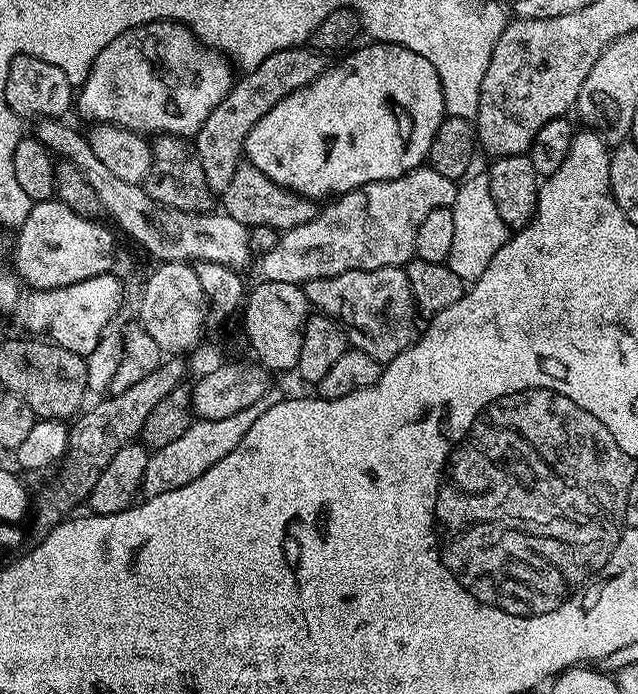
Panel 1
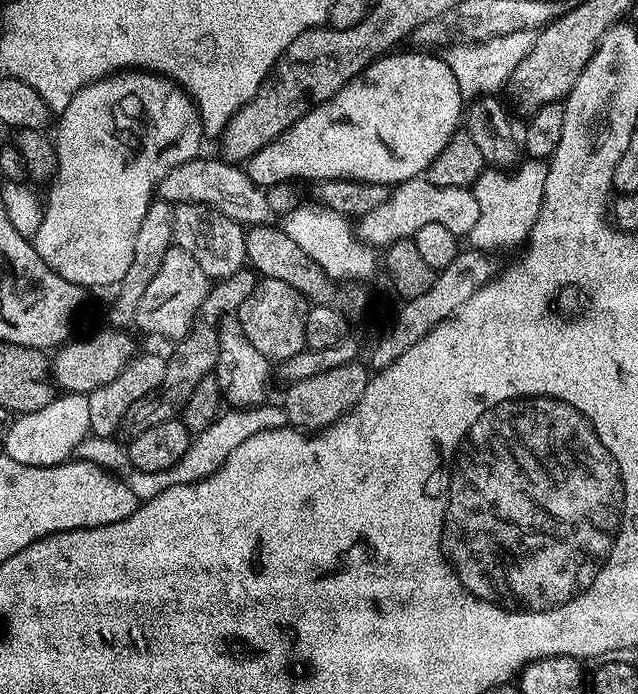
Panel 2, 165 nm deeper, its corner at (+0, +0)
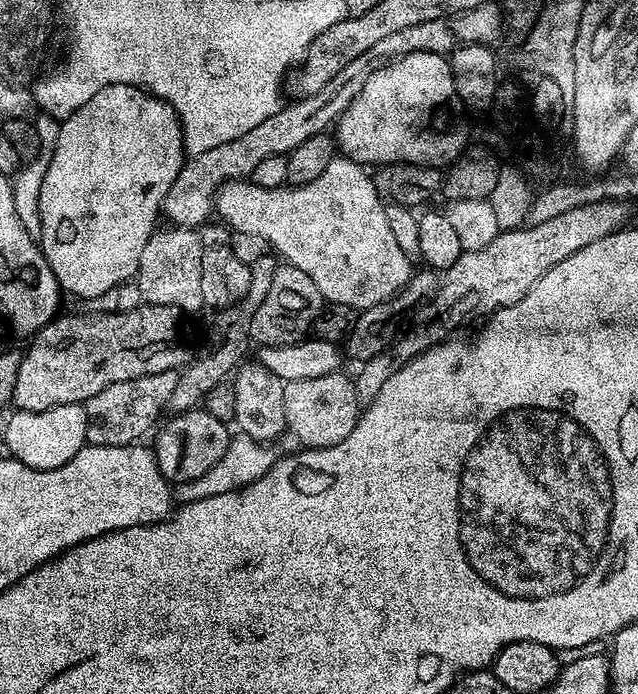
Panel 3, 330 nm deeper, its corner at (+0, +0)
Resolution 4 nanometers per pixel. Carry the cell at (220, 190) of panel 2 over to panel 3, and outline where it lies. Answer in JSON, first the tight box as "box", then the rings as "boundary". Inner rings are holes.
{"box":[214,158,414,310],"boundary":[[[334,158],[314,182],[298,188],[263,188],[247,179],[231,180],[215,192],[214,212],[232,232],[266,238],[269,249],[277,257],[302,270],[302,274],[310,274],[321,297],[333,304],[345,304],[357,310],[378,306],[378,302],[386,302],[405,288],[414,275],[413,261],[398,249],[390,231],[385,201],[374,190],[369,169],[347,158]]]}

